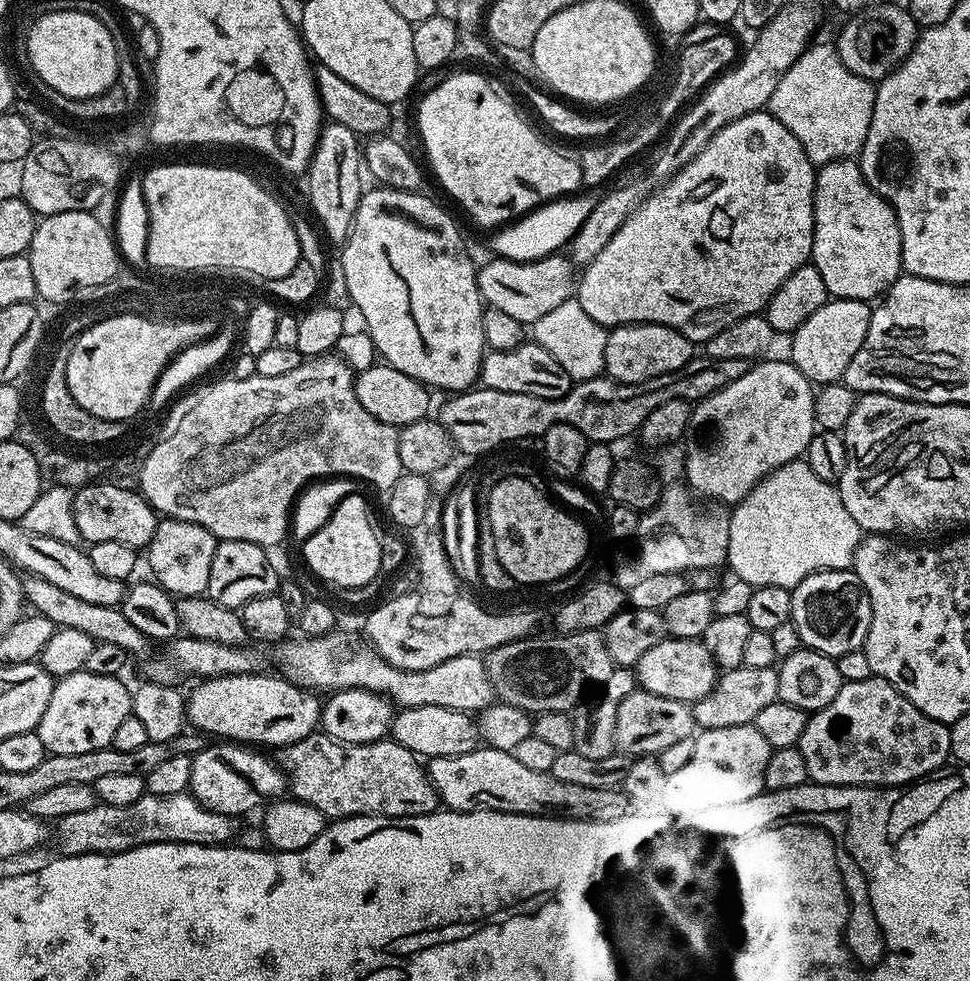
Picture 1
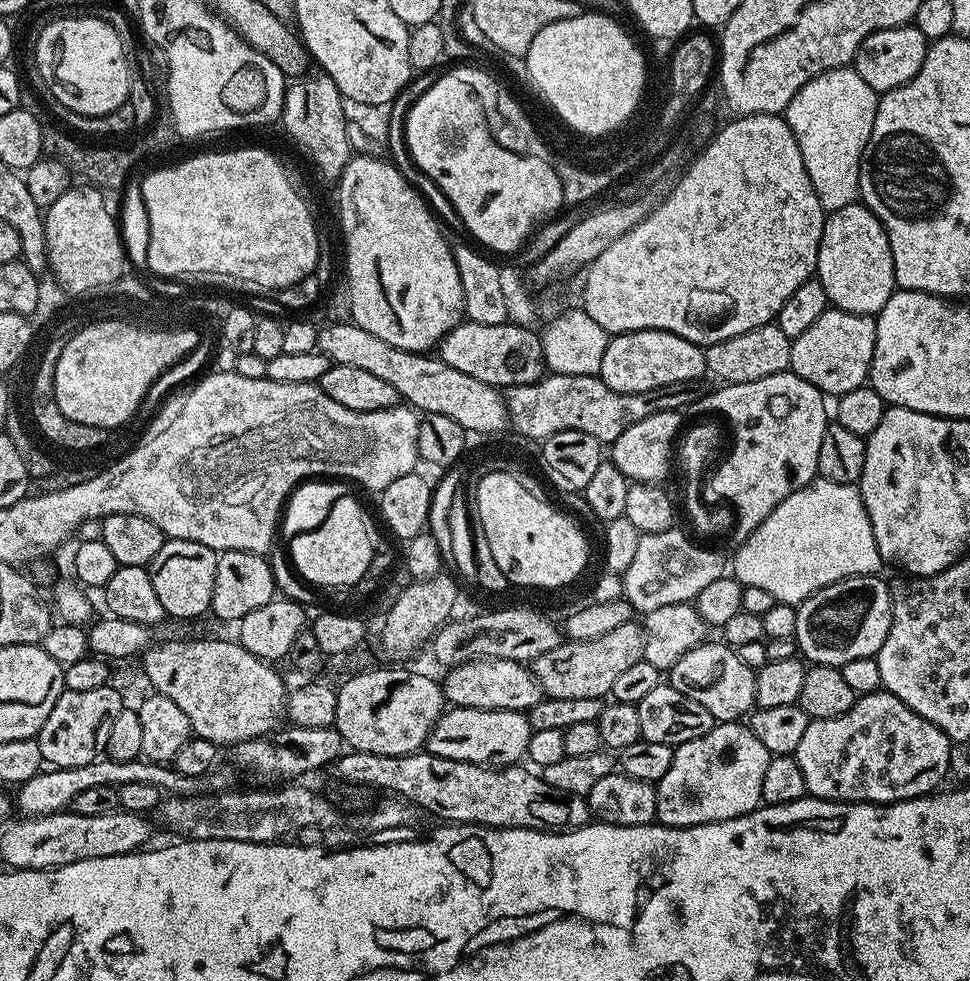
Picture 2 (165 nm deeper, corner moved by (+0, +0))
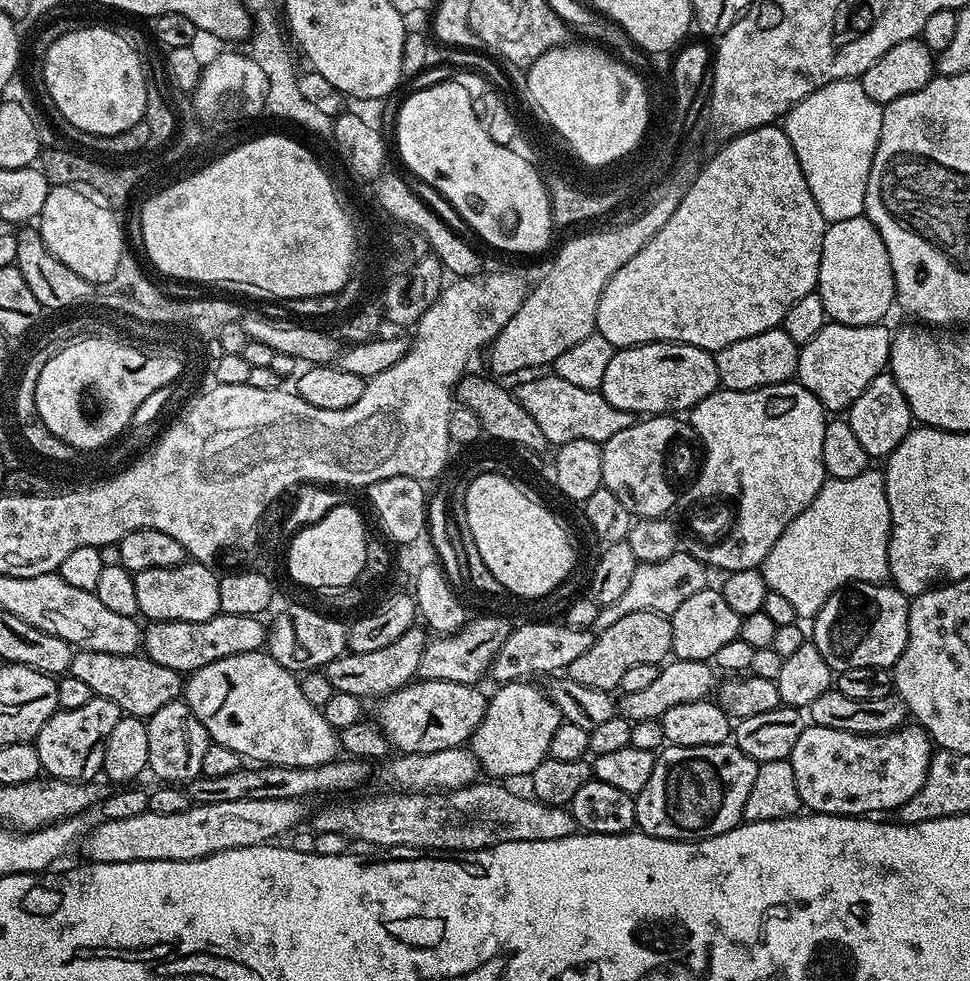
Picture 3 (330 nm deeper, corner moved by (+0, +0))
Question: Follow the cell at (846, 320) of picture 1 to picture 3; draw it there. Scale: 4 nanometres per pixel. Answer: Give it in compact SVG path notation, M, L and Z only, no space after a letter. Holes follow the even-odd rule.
M829 322L824 325L810 342L800 348L800 357L796 367L795 379L829 413L840 414L849 408L878 378L878 374L888 368L888 355L892 353L893 329L884 328L883 323L867 324L866 326L850 326Z

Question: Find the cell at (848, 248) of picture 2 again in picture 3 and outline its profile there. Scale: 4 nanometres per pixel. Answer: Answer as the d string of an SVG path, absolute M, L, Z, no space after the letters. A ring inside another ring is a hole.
M867 215L858 218L846 218L846 222L834 222L824 229L822 238L822 258L820 273L816 287L822 298L822 306L826 306L829 321L850 326L866 326L881 323L884 315L891 310L896 300L896 283L894 270L890 266L890 254L886 250L886 242L882 242L882 234L869 222Z

